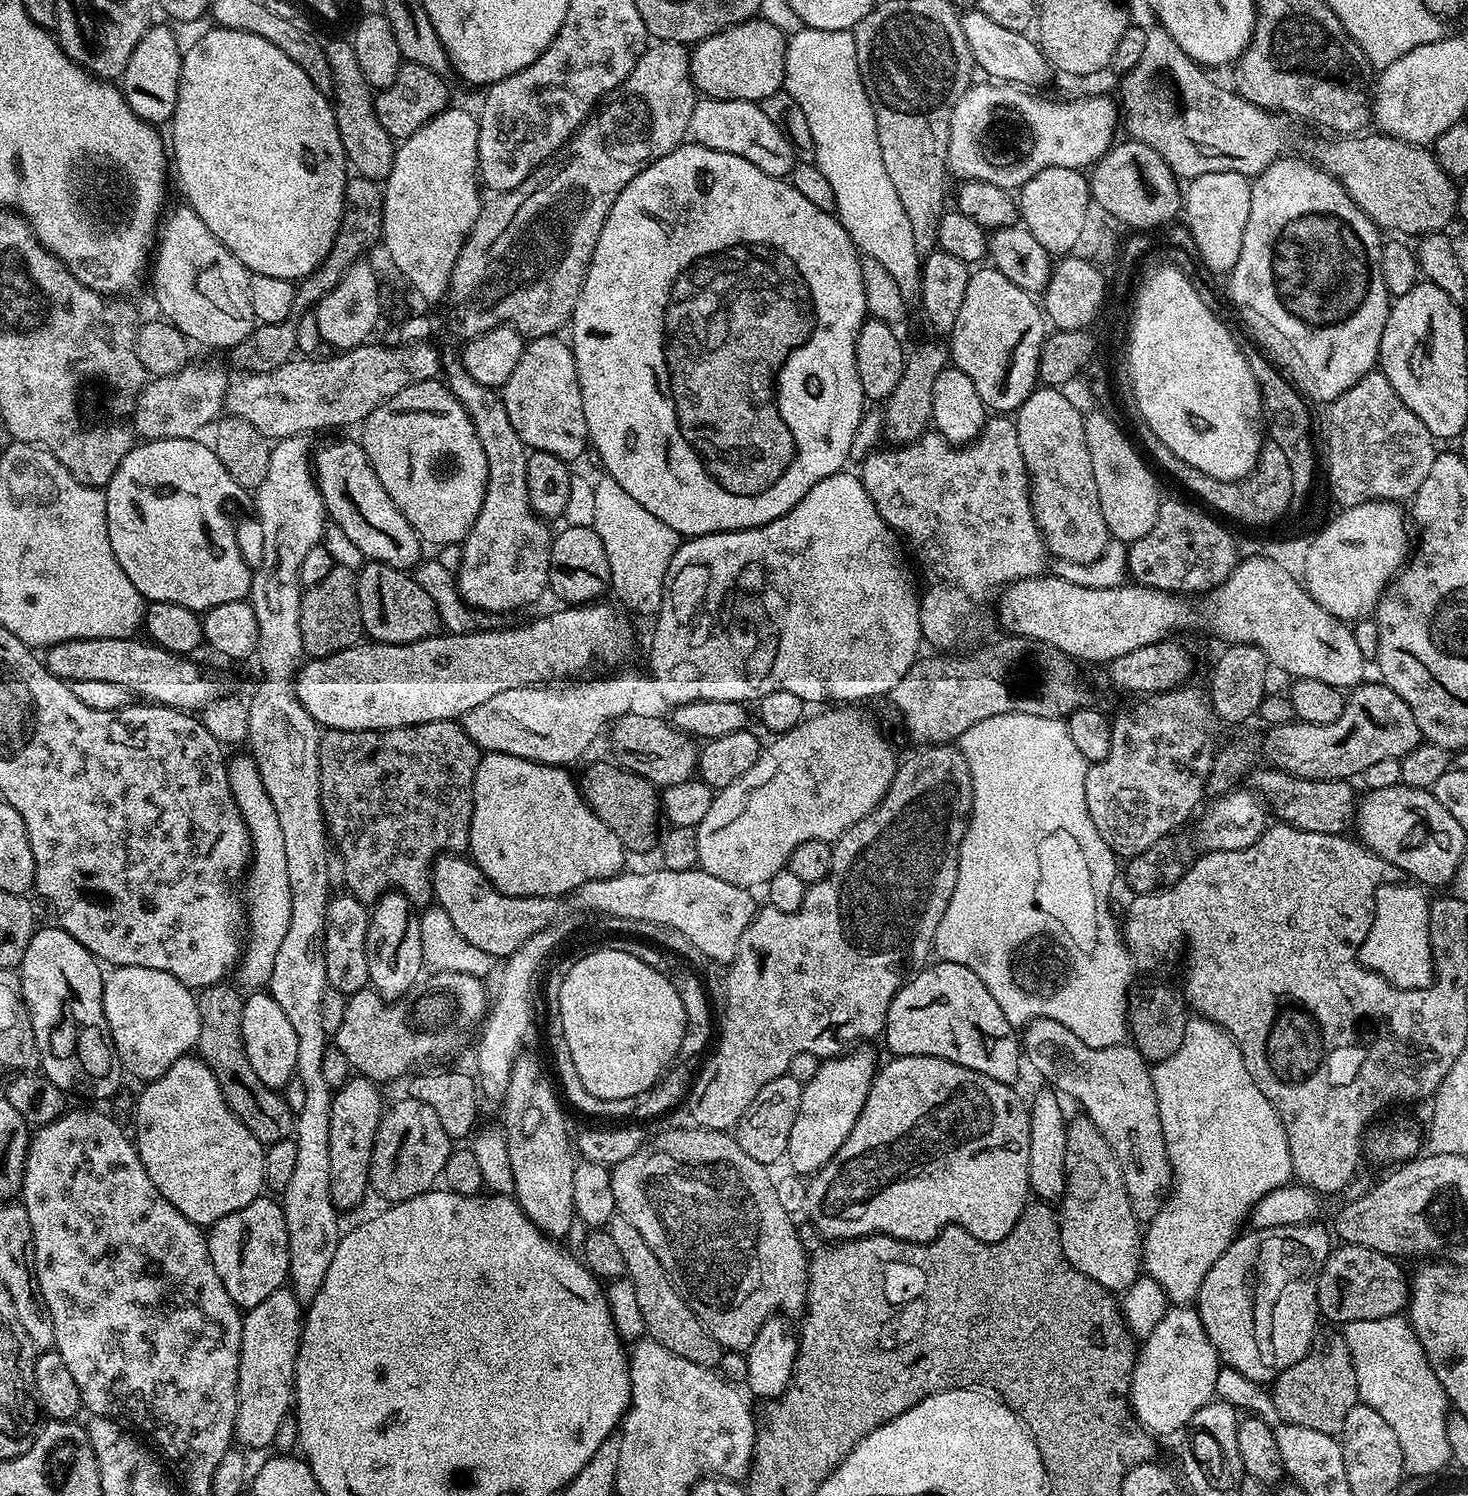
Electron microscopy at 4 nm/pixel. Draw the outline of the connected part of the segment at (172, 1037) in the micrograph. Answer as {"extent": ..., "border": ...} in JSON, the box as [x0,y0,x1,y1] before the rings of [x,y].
{"extent":[103,965,201,1082],"border":[[[117,965],[104,977],[103,1012],[106,1014],[107,1026],[111,1032],[113,1051],[121,1067],[140,1082],[157,1080],[178,1060],[191,1053],[201,1033],[201,1018],[198,1015],[197,995],[193,989],[179,982],[172,974],[162,970],[153,970],[144,966]]]}

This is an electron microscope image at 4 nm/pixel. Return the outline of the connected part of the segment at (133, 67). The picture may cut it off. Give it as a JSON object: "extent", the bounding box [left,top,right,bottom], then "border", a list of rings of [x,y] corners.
{"extent":[122,27,182,126],"border":[[[149,27],[142,42],[134,46],[134,54],[130,54],[122,77],[122,91],[130,110],[134,110],[138,118],[142,118],[147,124],[161,126],[160,124],[167,125],[171,121],[178,102],[182,44],[180,48],[170,29],[156,27]]]}

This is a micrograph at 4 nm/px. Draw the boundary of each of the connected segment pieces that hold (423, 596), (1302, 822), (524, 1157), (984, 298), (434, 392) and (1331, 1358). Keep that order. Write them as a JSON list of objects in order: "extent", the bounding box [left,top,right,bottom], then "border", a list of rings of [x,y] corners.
[{"extent":[356,560,441,644],"border":[[[368,560],[359,569],[356,577],[356,593],[362,618],[362,629],[369,641],[378,644],[413,644],[415,640],[425,640],[427,636],[437,635],[441,627],[440,615],[426,590],[418,586],[415,575],[399,568],[391,568],[388,564],[379,564],[376,560]]]},{"extent":[1246,766,1358,836],"border":[[[1257,766],[1248,773],[1246,784],[1267,805],[1271,815],[1272,812],[1276,815],[1277,821],[1294,826],[1298,830],[1339,836],[1353,827],[1358,792],[1351,788],[1353,785],[1349,781],[1303,780],[1300,776],[1292,776],[1289,772],[1277,768]]]},{"extent":[502,1055,578,1238],"border":[[[517,1055],[512,1064],[510,1086],[506,1086],[502,1101],[502,1133],[508,1143],[510,1165],[514,1172],[514,1199],[526,1218],[534,1222],[536,1229],[546,1236],[561,1238],[571,1230],[572,1220],[574,1224],[577,1219],[574,1170],[578,1160],[574,1155],[573,1141],[568,1141],[568,1120],[560,1109],[562,1100],[553,1081],[550,1076],[548,1081],[543,1066],[534,1057],[524,1055]]]},{"extent":[950,266,1046,414],"border":[[[991,266],[977,267],[966,282],[966,294],[962,294],[958,322],[954,322],[950,333],[950,360],[974,382],[974,390],[978,390],[978,398],[982,398],[985,409],[996,414],[1015,413],[1038,387],[1038,358],[1046,335],[1046,317],[1041,305],[1032,300],[1035,300],[1033,293],[1014,286],[1006,274]]]},{"extent":[358,379,488,546],"border":[[[439,379],[423,380],[417,384],[408,384],[394,398],[390,398],[386,403],[380,404],[370,413],[367,420],[363,421],[362,429],[364,433],[358,436],[358,443],[368,455],[368,465],[374,470],[378,482],[390,494],[394,506],[398,506],[400,513],[410,522],[410,526],[420,536],[421,541],[432,543],[432,546],[441,544],[460,544],[468,537],[470,526],[474,526],[474,518],[478,518],[478,510],[482,510],[482,498],[486,494],[488,485],[488,463],[486,462],[486,450],[482,442],[478,442],[478,434],[474,430],[474,422],[468,417],[468,412],[456,401],[456,396],[448,389],[447,383]]]},{"extent":[1270,1331,1359,1437],"border":[[[1317,1331],[1306,1355],[1294,1362],[1294,1366],[1282,1370],[1282,1374],[1271,1381],[1270,1391],[1276,1413],[1283,1423],[1306,1426],[1306,1430],[1322,1430],[1322,1434],[1339,1437],[1346,1414],[1350,1414],[1359,1401],[1359,1392],[1354,1362],[1343,1331],[1332,1331],[1336,1332]]]}]

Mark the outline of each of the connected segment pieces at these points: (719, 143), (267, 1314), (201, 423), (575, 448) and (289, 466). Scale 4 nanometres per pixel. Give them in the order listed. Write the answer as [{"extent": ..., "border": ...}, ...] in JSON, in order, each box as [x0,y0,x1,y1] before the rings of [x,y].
[{"extent":[688,99,798,177],"border":[[[697,99],[694,114],[690,114],[688,136],[691,143],[701,144],[715,152],[738,154],[746,162],[754,162],[762,174],[787,177],[798,163],[796,152],[785,138],[784,132],[770,122],[761,105],[751,100]]]},{"extent":[234,1286,302,1449],"border":[[[285,1286],[274,1290],[274,1294],[258,1302],[258,1306],[247,1309],[243,1318],[242,1346],[238,1358],[238,1414],[234,1436],[245,1449],[264,1448],[267,1444],[270,1446],[275,1443],[278,1426],[294,1406],[302,1305],[291,1287]]]},{"extent":[130,362,230,440],"border":[[[196,362],[169,376],[149,379],[137,396],[130,420],[144,440],[191,440],[221,415],[230,376],[220,368],[203,368]]]},{"extent":[502,335,589,462],"border":[[[559,335],[538,336],[529,339],[524,345],[522,358],[518,358],[518,366],[514,366],[514,374],[505,382],[502,395],[506,414],[510,414],[510,423],[518,430],[518,438],[522,438],[525,448],[537,452],[546,452],[562,458],[565,462],[573,462],[589,447],[586,414],[582,406],[580,379],[576,369],[576,359],[572,353],[571,343],[567,339],[560,340]]]},{"extent":[250,435,326,676],"border":[[[307,435],[303,436],[288,436],[284,440],[275,441],[271,445],[272,453],[270,454],[270,466],[266,466],[266,474],[262,478],[262,482],[255,489],[256,492],[256,516],[260,519],[260,540],[264,543],[264,553],[260,556],[260,569],[257,567],[252,574],[252,590],[250,593],[250,603],[254,610],[254,618],[258,618],[258,642],[262,649],[262,656],[264,652],[264,663],[262,672],[272,673],[272,676],[288,676],[289,669],[296,664],[296,658],[303,656],[305,653],[302,646],[302,630],[300,629],[300,598],[302,589],[300,586],[300,579],[298,578],[298,566],[302,566],[302,558],[315,544],[321,543],[324,535],[324,525],[326,523],[326,513],[324,510],[324,499],[320,496],[320,485],[314,479],[314,464],[310,459],[310,448],[308,452]]]}]

